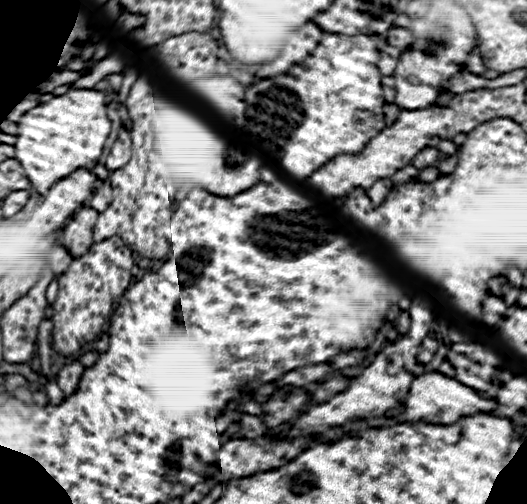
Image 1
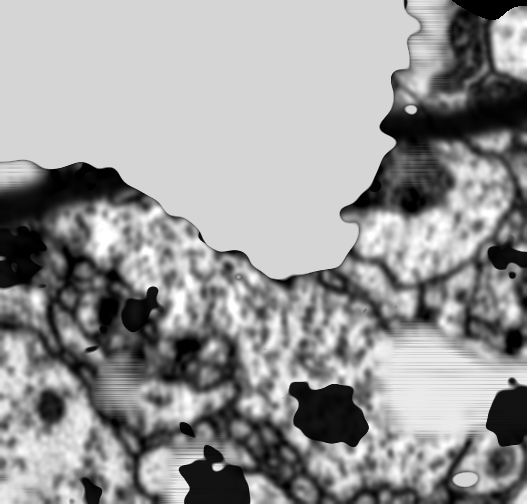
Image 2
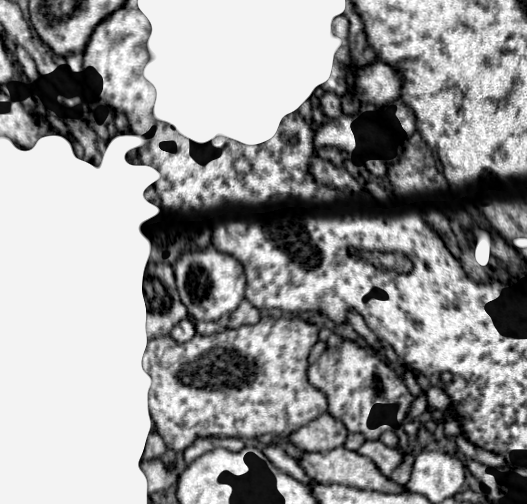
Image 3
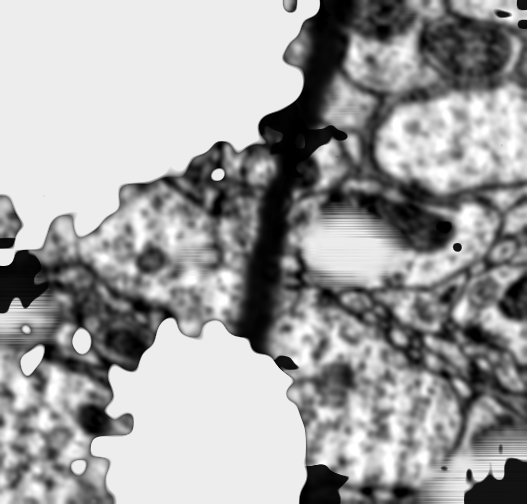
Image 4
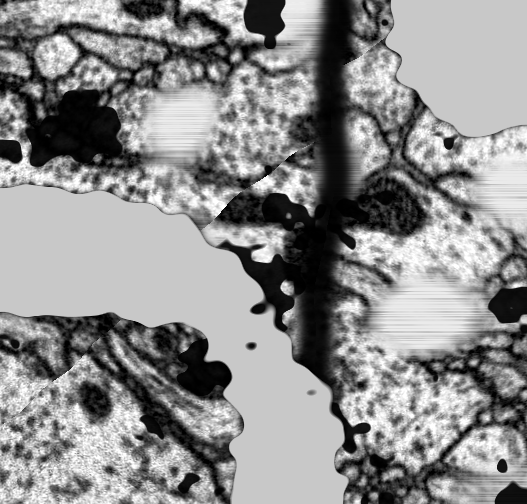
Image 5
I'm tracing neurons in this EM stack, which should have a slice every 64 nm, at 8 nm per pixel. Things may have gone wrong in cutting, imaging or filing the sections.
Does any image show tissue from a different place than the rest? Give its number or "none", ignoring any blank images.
none

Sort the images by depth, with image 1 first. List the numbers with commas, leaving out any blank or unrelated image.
1, 5, 2, 3, 4

